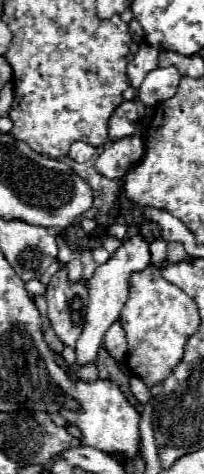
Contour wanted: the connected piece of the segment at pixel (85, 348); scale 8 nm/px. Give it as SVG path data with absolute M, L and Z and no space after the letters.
M137 235L127 239L115 255L111 255L111 259L107 263L103 263L101 267L97 267L93 279L89 281L89 307L87 307L87 319L83 325L83 333L79 335L79 341L75 345L75 355L77 355L77 365L93 365L97 359L97 351L103 345L103 337L107 333L107 329L119 319L121 307L125 305L127 293L129 293L129 275L135 271L145 269L151 263L151 255L149 255L149 245L147 241Z

